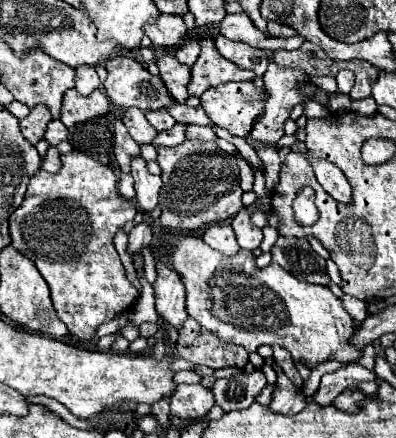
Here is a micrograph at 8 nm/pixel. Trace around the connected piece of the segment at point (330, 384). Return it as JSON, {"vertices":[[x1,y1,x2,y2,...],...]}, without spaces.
{"vertices":[[357,362,349,364,349,366,341,366,339,370,325,374,321,378,319,390,315,392,313,398,317,404,329,406,345,390,361,390,365,396,375,396,379,390,377,374,373,370,363,368]]}

